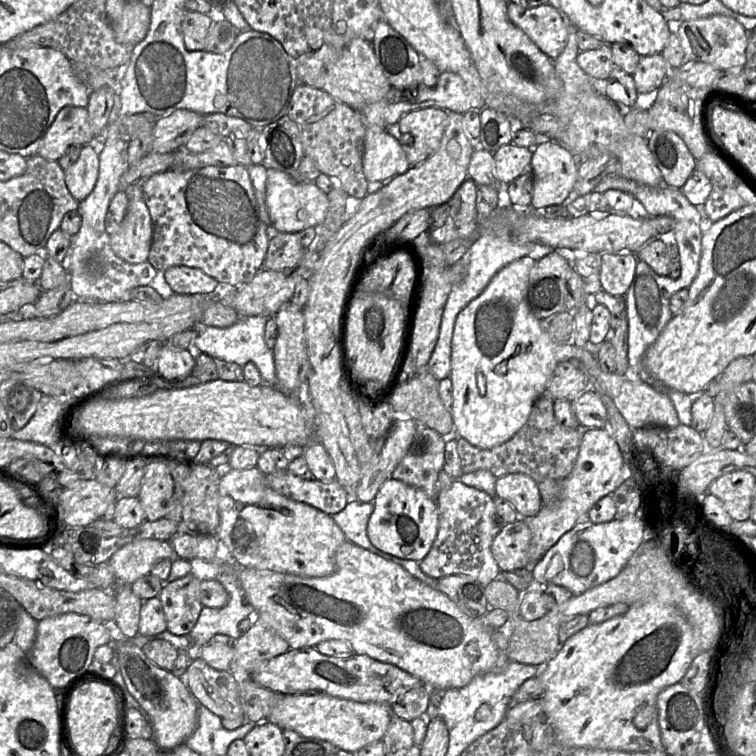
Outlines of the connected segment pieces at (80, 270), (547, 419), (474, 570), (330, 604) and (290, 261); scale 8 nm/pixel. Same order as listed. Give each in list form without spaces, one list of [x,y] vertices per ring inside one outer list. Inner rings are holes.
[[[107,138],[105,148],[99,156],[99,175],[93,191],[79,203],[82,218],[80,230],[71,238],[66,269],[72,290],[77,300],[117,302],[132,300],[130,291],[139,286],[150,285],[158,270],[147,260],[131,264],[118,257],[111,248],[110,235],[106,231],[105,219],[109,204],[120,191],[121,179],[128,168],[127,144],[119,138]]]
[[[543,394],[534,404],[525,425],[507,442],[492,449],[480,449],[464,438],[457,439],[457,448],[463,473],[484,469],[496,478],[521,473],[530,476],[538,484],[545,479],[564,480],[572,471],[576,462],[582,437],[589,429],[579,427],[565,428],[554,416],[554,399]]]
[[[454,480],[451,487],[440,491],[435,499],[438,506],[438,533],[428,554],[419,562],[428,576],[439,579],[448,575],[467,575],[486,586],[500,577],[500,569],[492,555],[491,545],[499,533],[494,500],[482,490]]]
[[[195,534],[195,538],[195,558],[216,564],[219,568],[223,565],[236,565],[240,585],[258,618],[287,641],[291,649],[316,647],[326,640],[343,640],[350,644],[354,653],[395,665],[421,680],[430,690],[465,687],[477,675],[501,672],[510,661],[506,652],[494,643],[493,629],[484,622],[484,617],[468,616],[438,588],[425,584],[399,564],[349,540],[338,548],[335,570],[331,574],[324,577],[301,577],[240,567],[235,559],[223,550],[215,535]]]
[[[277,233],[269,240],[262,269],[285,270],[297,265],[305,255],[297,233]]]

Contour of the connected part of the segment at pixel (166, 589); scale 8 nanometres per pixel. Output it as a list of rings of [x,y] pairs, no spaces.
[[[189,573],[173,582],[163,583],[158,598],[162,603],[167,630],[174,635],[188,635],[203,608],[199,599],[200,580]]]

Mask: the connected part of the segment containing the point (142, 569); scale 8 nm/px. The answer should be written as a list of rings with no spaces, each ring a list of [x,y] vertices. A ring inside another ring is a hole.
[[[144,539],[129,543],[109,559],[117,584],[131,585],[150,574],[153,566],[164,559],[177,559],[170,541]]]

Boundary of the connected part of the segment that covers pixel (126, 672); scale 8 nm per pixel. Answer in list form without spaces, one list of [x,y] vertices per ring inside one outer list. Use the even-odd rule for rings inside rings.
[[[114,632],[112,643],[107,644],[112,644],[115,650],[115,660],[129,693],[150,716],[151,739],[162,750],[171,750],[185,743],[197,726],[198,702],[183,678],[155,665],[132,639],[119,637]]]

